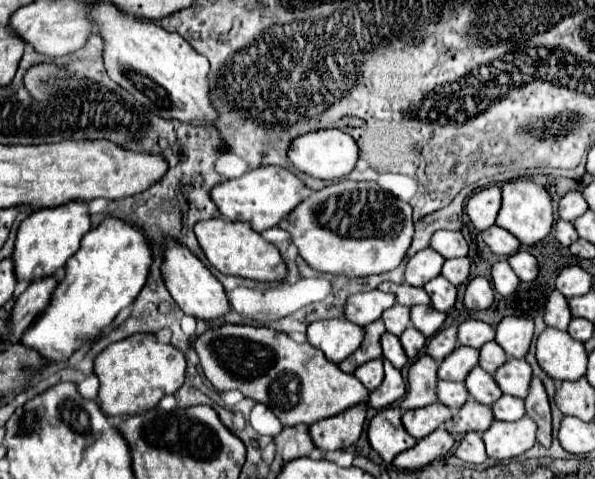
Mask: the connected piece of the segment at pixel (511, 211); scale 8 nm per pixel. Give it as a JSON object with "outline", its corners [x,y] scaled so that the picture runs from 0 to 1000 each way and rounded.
{"outline":[[[866,374],[845,382],[845,428],[835,449],[835,470],[862,486],[879,511],[896,511],[916,499],[929,474],[929,424],[926,407],[916,390],[889,378],[889,374]]]}

